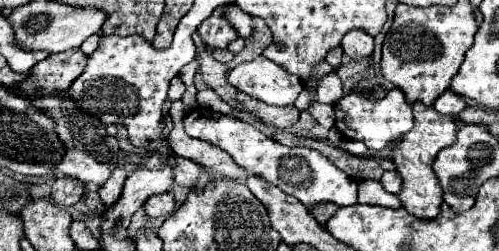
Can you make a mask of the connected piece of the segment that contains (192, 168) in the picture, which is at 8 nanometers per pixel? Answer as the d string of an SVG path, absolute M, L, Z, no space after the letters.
M175 157L175 165L173 165L173 179L179 183L179 185L185 185L185 187L193 187L199 179L199 173L201 173L201 167L189 159L183 159L183 157Z

